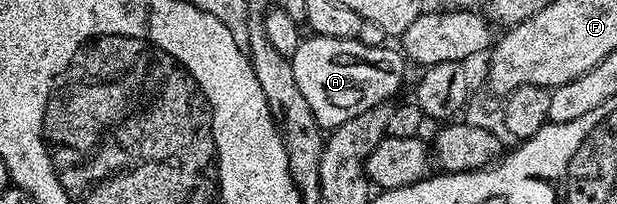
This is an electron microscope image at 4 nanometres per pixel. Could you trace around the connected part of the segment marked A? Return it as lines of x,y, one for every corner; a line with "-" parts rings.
310,35
302,39
291,58
295,83
303,98
307,98
307,106
311,106
311,114
315,114
322,129
335,129
365,110
392,101
392,96
401,88
406,57
396,47
372,48
361,42
357,38
340,40

